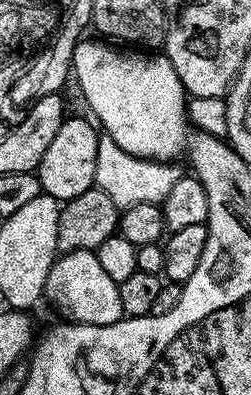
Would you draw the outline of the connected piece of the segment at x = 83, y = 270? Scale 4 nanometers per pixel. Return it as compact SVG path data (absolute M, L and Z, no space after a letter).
M93 250L73 251L60 255L50 268L46 279L44 297L47 302L70 323L87 325L112 325L124 317L119 285L113 282L109 274L97 261Z

